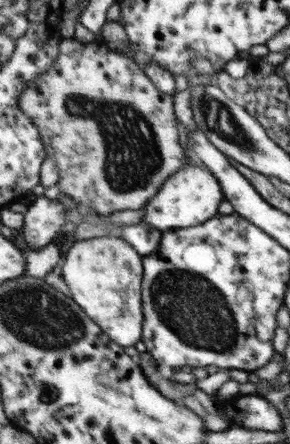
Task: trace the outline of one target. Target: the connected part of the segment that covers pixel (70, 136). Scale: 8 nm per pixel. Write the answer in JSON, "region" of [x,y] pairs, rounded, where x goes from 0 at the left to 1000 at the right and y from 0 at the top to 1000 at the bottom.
{"region":[[[255,83],[221,86],[203,99],[200,126],[169,155],[162,169],[128,178],[97,200],[79,205],[62,223],[59,248],[79,252],[114,277],[117,286],[134,288],[134,297],[152,313],[155,338],[169,340],[169,356],[193,363],[203,378],[203,426],[238,439],[266,459],[290,466],[314,466],[331,484],[376,486],[397,475],[459,475],[486,471],[507,453],[548,430],[548,421],[566,408],[617,385],[624,376],[652,365],[641,356],[624,318],[617,318],[617,295],[610,293],[610,268],[600,259],[600,218],[552,212],[521,187],[514,173],[500,169],[497,155],[466,135],[441,131],[431,122],[383,113],[369,101],[341,101],[328,95],[286,97]]]}

